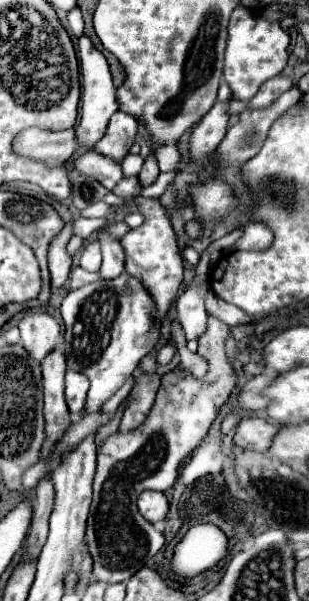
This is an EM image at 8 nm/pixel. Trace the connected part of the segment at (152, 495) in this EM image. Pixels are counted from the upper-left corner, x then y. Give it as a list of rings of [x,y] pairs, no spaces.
[[[143,491],[139,495],[139,513],[149,521],[149,523],[159,523],[167,517],[169,511],[169,503],[165,499],[163,493],[159,491]]]

